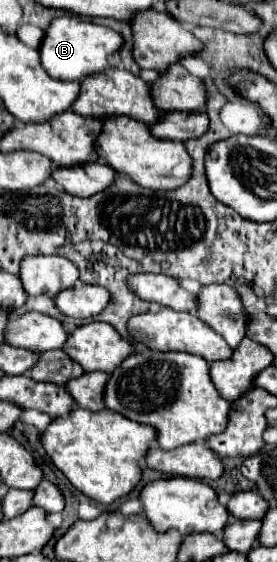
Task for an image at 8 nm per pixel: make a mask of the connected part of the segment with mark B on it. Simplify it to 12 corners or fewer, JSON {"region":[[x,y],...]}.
{"region":[[57,17],[41,41],[53,79],[107,69],[123,37],[79,17]]}

